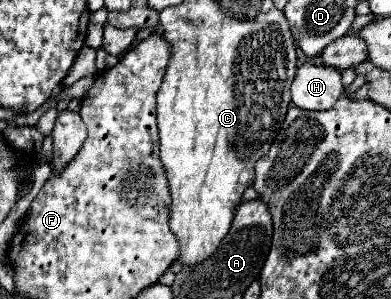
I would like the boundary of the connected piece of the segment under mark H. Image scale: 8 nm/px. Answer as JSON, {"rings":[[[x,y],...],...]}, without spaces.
{"rings":[[[305,62],[291,84],[291,102],[303,110],[329,110],[341,96],[341,72],[325,64]]]}

